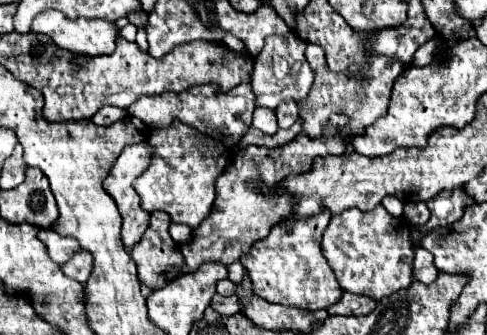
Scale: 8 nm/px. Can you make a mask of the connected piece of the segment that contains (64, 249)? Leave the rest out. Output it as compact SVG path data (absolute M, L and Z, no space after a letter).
M42 229L38 233L38 237L46 243L48 253L50 253L50 257L52 257L54 263L66 263L68 257L72 257L72 253L80 249L80 245L78 245L76 239L72 239L72 237L60 237L52 229Z

